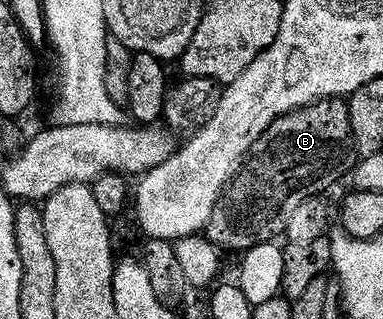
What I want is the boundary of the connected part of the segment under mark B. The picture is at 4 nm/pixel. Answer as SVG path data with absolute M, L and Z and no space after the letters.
M327 98L324 102L316 102L304 106L302 110L291 112L275 120L275 124L271 124L271 128L267 128L263 136L259 136L249 157L233 175L233 181L226 186L224 194L218 200L211 220L205 225L204 237L225 252L236 246L243 246L248 251L257 245L272 243L284 235L295 208L299 208L305 198L322 197L326 193L324 190L331 189L344 174L346 177L347 172L352 171L358 161L353 148L348 101Z

